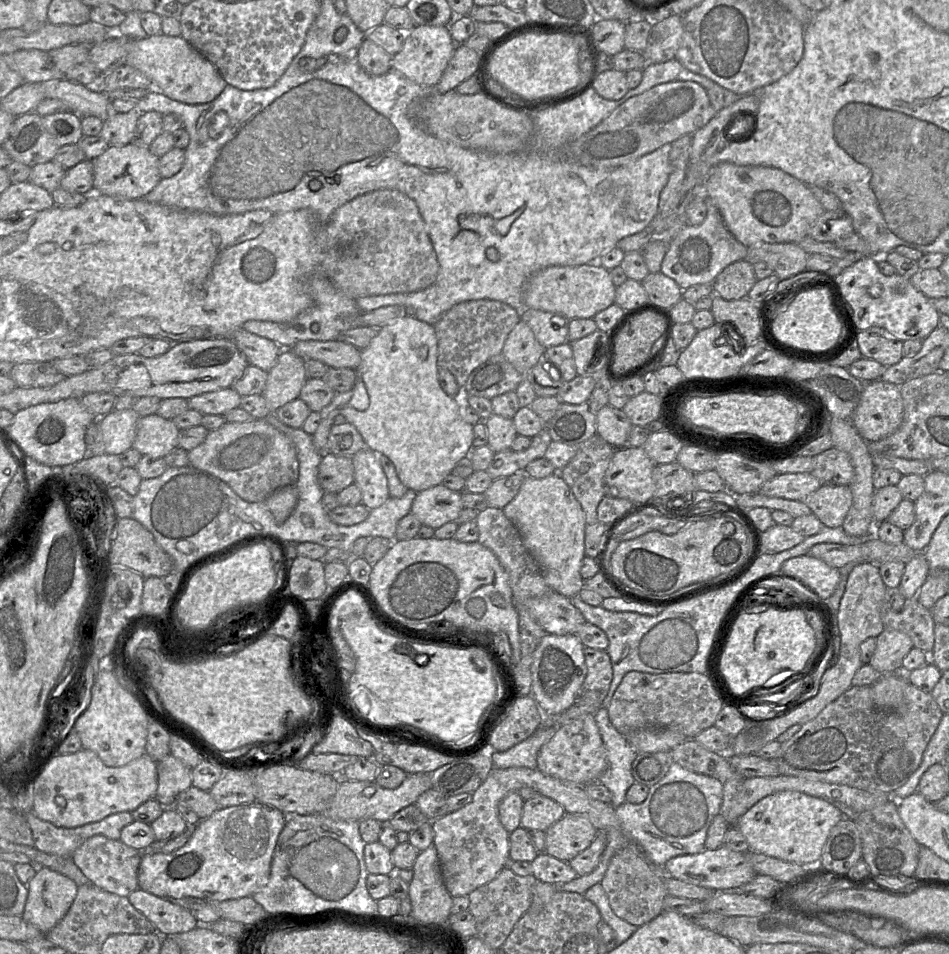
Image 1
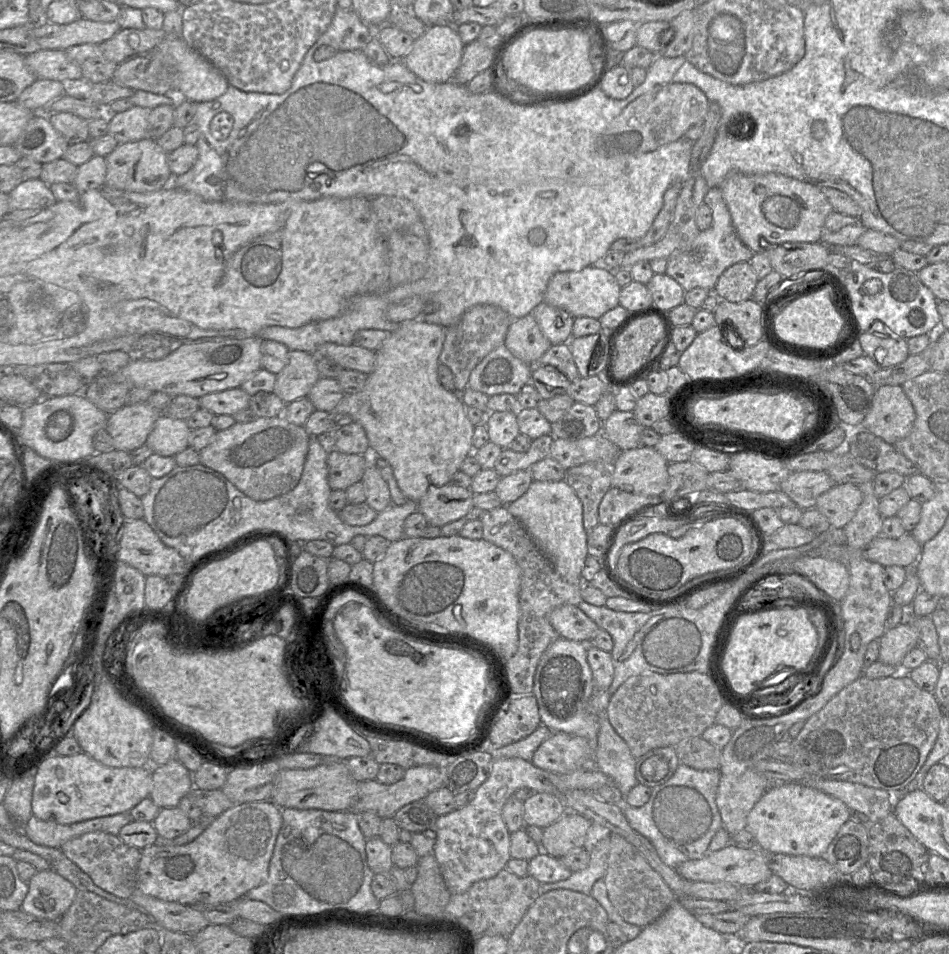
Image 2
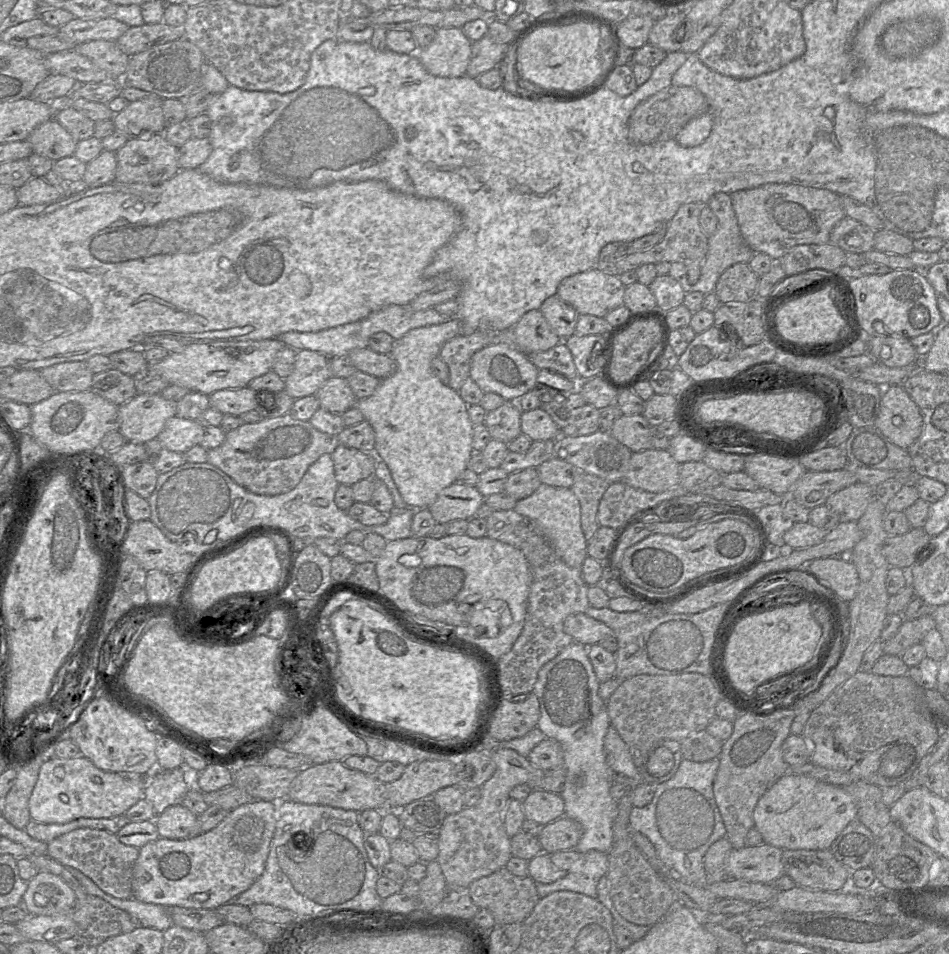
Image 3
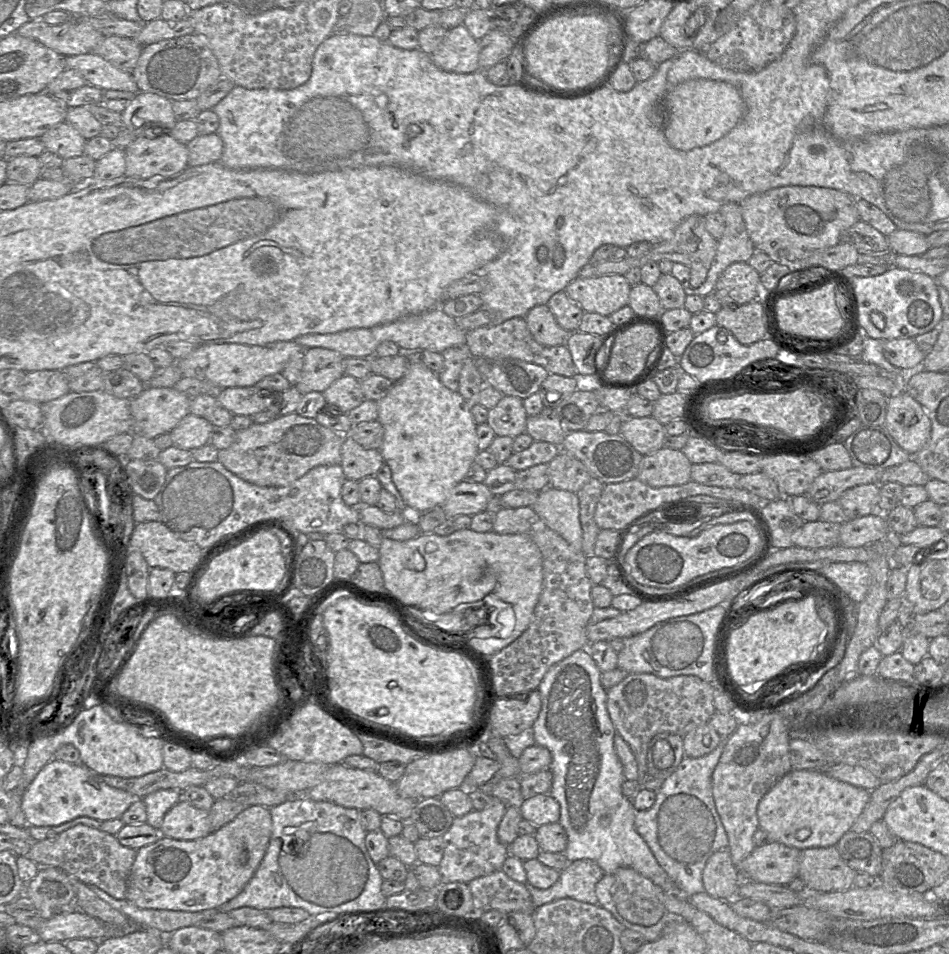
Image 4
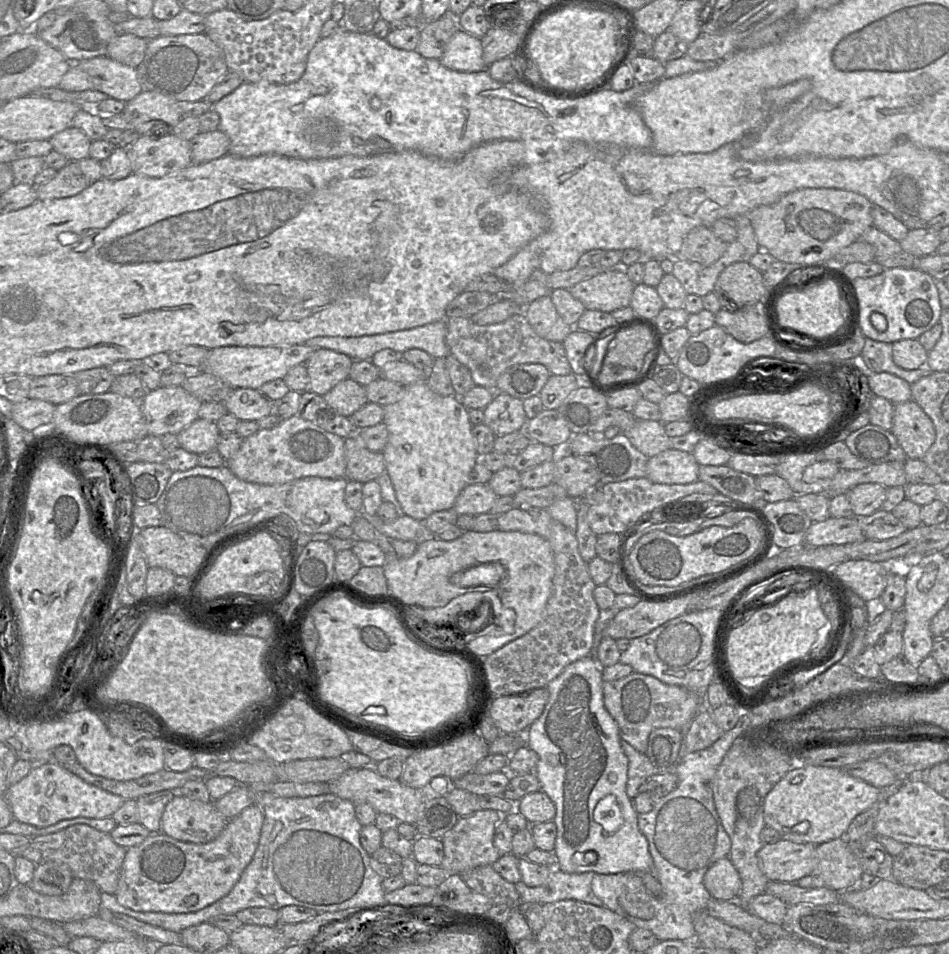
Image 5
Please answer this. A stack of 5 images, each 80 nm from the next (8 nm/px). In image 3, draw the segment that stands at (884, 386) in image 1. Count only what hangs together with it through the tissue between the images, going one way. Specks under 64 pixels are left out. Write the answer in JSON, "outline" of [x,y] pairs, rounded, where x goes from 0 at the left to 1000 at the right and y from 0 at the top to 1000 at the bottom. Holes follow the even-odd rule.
{"outline":[[[949,403],[930,407],[921,447],[941,465],[956,471],[969,457],[973,437]]]}

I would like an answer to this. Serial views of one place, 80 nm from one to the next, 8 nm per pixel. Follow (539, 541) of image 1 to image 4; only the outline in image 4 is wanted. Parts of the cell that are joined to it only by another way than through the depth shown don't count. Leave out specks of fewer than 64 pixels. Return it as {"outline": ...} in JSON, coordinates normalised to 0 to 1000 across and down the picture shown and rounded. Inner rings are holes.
{"outline":[[[576,510],[560,530],[575,550],[607,577],[613,575],[610,524],[607,517]]]}

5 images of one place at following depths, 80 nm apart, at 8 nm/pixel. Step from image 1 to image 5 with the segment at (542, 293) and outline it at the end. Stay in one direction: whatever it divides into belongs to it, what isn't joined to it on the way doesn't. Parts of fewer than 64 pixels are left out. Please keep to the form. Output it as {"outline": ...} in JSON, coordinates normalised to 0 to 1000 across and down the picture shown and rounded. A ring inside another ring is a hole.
{"outline":[[[651,280],[613,294],[600,303],[603,310],[609,313],[619,325],[631,325],[644,328],[664,321],[669,298],[663,292],[659,281]]]}

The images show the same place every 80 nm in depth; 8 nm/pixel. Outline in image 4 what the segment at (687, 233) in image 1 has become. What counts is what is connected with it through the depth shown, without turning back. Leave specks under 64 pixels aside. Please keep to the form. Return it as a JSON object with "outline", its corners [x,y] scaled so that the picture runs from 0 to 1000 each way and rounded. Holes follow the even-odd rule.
{"outline":[[[765,212],[757,222],[762,226],[765,239],[757,252],[754,266],[743,295],[737,301],[729,302],[726,296],[726,280],[709,275],[707,287],[718,297],[723,309],[744,311],[752,307],[757,290],[768,278],[774,275],[787,275],[797,264],[782,227],[780,214]]]}

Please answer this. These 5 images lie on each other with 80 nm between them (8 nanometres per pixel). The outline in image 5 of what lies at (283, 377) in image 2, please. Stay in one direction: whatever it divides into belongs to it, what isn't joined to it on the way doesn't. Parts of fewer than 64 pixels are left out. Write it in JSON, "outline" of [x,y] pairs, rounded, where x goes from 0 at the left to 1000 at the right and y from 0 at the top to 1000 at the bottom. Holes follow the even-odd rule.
{"outline":[[[332,366],[321,382],[327,400],[323,410],[341,414],[358,399],[368,396],[373,377],[349,366]]]}

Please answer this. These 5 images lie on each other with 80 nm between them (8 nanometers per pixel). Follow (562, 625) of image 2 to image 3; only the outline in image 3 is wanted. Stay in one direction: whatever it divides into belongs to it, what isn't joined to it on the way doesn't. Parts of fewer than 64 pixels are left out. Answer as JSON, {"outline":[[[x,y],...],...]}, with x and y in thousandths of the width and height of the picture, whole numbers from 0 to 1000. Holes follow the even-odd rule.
{"outline":[[[606,643],[596,647],[594,661],[617,678],[630,675],[639,668],[646,667],[647,662],[639,654],[619,646],[616,643]]]}

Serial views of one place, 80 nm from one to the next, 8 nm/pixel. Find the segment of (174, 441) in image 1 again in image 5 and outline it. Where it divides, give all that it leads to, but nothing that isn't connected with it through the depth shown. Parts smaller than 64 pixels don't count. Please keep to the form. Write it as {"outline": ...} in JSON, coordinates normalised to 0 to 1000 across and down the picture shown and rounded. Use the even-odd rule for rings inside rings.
{"outline":[[[208,438],[187,455],[190,469],[208,477],[228,472],[232,451],[228,442]]]}

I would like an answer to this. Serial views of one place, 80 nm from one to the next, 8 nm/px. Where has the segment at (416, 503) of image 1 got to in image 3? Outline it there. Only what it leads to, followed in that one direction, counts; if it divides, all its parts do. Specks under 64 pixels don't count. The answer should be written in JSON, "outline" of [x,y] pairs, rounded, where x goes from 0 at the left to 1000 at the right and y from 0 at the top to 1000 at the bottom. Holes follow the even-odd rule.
{"outline":[[[477,506],[464,516],[451,535],[460,548],[467,549],[483,544],[498,544],[509,527],[510,520],[501,509]]]}

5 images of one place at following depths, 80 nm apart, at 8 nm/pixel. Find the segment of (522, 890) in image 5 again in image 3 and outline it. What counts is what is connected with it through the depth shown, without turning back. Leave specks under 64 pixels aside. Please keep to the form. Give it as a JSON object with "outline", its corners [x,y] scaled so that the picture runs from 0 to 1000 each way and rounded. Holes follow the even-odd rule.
{"outline":[[[621,891],[602,908],[596,917],[583,926],[565,926],[568,941],[586,934],[604,934],[629,941],[631,921],[641,914],[641,895]]]}

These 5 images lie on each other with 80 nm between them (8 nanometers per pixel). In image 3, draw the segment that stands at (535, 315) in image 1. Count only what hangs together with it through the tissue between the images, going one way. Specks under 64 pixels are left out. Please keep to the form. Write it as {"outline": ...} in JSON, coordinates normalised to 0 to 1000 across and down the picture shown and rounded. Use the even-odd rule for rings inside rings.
{"outline":[[[587,309],[576,312],[568,325],[581,346],[592,356],[606,349],[610,328]]]}

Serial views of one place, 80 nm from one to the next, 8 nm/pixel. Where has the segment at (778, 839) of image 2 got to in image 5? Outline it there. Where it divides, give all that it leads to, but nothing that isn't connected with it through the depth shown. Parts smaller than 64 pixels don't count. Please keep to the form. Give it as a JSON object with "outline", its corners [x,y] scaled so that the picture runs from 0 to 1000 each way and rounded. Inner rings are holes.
{"outline":[[[838,801],[806,835],[804,847],[806,866],[819,870],[823,875],[823,881],[837,884],[862,886],[889,878],[896,863],[925,839],[926,831],[925,826],[897,813],[888,805]]]}

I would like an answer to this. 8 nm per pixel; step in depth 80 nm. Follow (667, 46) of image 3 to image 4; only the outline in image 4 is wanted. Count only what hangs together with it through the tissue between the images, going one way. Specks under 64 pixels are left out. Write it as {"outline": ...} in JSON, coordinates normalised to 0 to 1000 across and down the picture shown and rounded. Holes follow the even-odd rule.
{"outline":[[[727,2],[709,5],[697,27],[694,38],[714,52],[728,51],[729,42],[722,36],[722,25],[731,12],[732,5]]]}

